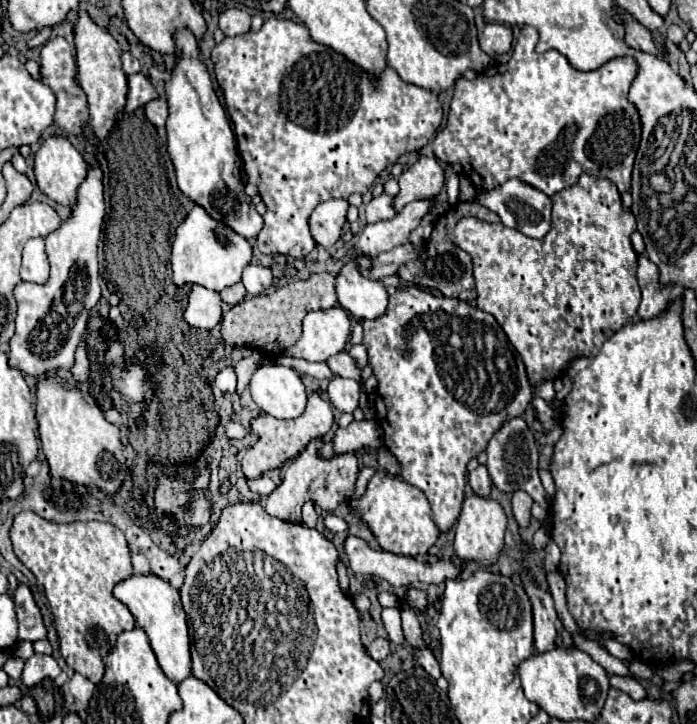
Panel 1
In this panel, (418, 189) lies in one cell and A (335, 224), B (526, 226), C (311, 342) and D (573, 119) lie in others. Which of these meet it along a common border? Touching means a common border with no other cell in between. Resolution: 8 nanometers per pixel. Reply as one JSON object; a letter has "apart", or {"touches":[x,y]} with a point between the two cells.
{"A":"apart","B":"apart","C":"apart","D":{"touches":[437,159]}}

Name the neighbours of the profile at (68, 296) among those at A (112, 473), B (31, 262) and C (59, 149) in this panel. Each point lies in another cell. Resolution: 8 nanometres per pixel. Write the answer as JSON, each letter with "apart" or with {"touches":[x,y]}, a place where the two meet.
{"A":{"touches":[47,375]},"B":{"touches":[48,267]},"C":{"touches":[79,186]}}

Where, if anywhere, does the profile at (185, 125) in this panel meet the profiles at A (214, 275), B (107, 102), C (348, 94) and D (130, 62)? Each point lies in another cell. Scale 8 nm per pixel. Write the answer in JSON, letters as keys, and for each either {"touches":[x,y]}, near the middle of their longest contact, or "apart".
{"A":{"touches":[221,221]},"B":"apart","C":{"touches":[236,142]},"D":"apart"}

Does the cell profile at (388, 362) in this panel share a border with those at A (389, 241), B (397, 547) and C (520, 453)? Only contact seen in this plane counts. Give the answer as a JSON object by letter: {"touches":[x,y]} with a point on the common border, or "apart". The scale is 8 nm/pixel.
{"A":"apart","B":{"touches":[425,497]},"C":{"touches":[499,428]}}

